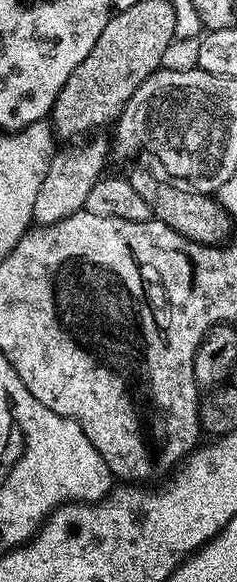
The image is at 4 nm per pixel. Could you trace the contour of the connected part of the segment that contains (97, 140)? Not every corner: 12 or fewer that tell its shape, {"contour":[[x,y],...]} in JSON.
{"contour":[[109,138],[53,153],[32,220],[53,225],[83,210],[105,172]]}

